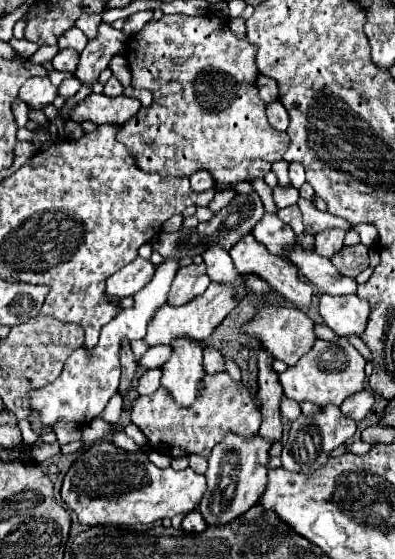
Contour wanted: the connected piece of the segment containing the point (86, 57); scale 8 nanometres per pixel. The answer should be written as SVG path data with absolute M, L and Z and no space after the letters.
M101 23L97 29L97 37L93 37L87 47L81 51L81 59L75 71L75 77L81 83L97 83L99 73L109 65L109 59L125 49L129 37L113 27L109 27L107 23Z

